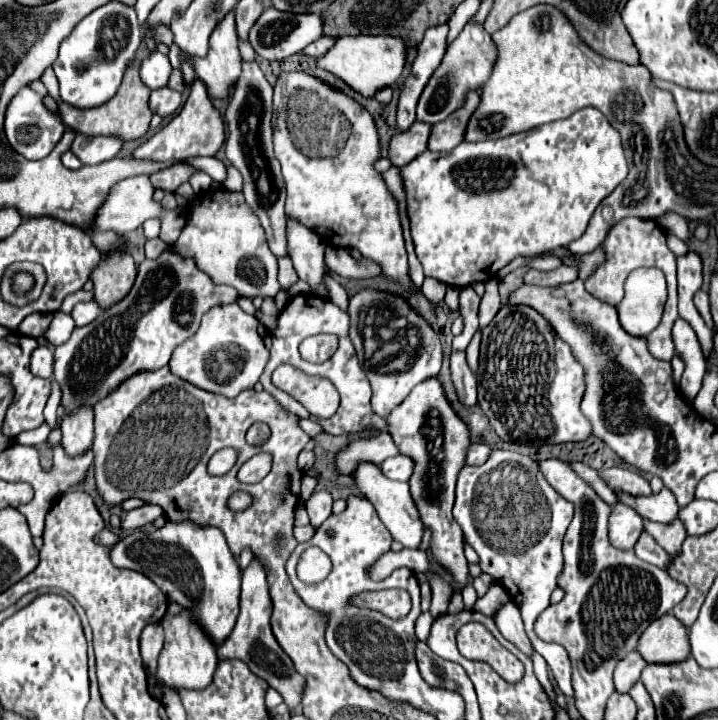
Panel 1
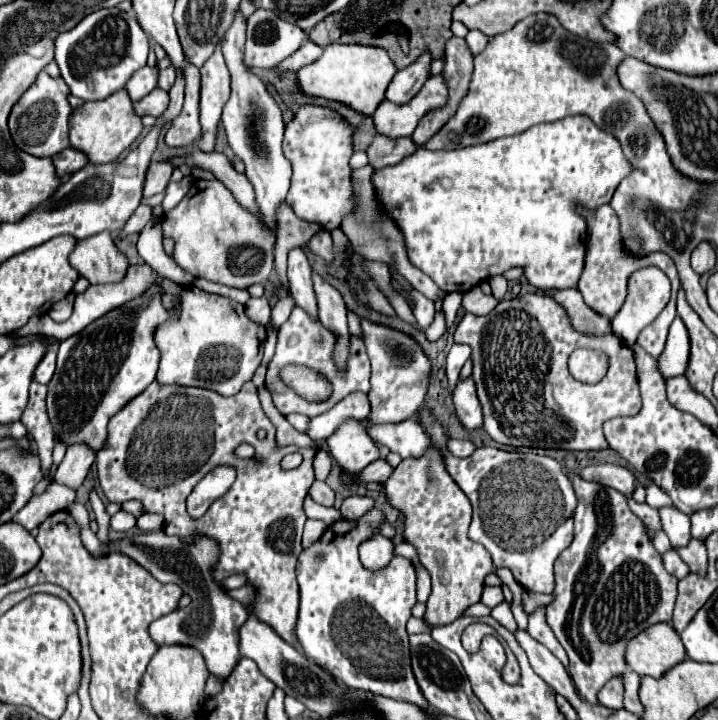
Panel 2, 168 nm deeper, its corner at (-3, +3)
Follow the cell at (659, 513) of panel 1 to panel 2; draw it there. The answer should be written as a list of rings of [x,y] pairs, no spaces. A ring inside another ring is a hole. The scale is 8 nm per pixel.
[[[664,507],[664,509],[660,509],[660,519],[662,519],[664,533],[668,535],[674,549],[688,545],[688,541],[692,539],[688,515],[680,513],[676,507]]]

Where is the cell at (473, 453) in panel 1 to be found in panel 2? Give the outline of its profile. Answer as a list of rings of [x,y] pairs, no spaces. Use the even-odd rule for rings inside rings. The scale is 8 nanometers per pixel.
[[[448,439],[448,451],[452,453],[452,455],[456,455],[456,457],[468,457],[476,447],[474,447],[474,443],[470,443],[470,441],[464,441],[464,439]]]

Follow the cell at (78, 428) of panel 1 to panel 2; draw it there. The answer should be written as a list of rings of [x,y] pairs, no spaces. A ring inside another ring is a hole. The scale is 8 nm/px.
[[[84,443],[72,445],[66,451],[64,461],[58,465],[56,475],[54,475],[54,481],[76,491],[82,485],[82,481],[86,479],[88,469],[94,463],[94,457],[96,455],[92,453],[92,449],[88,449]]]

